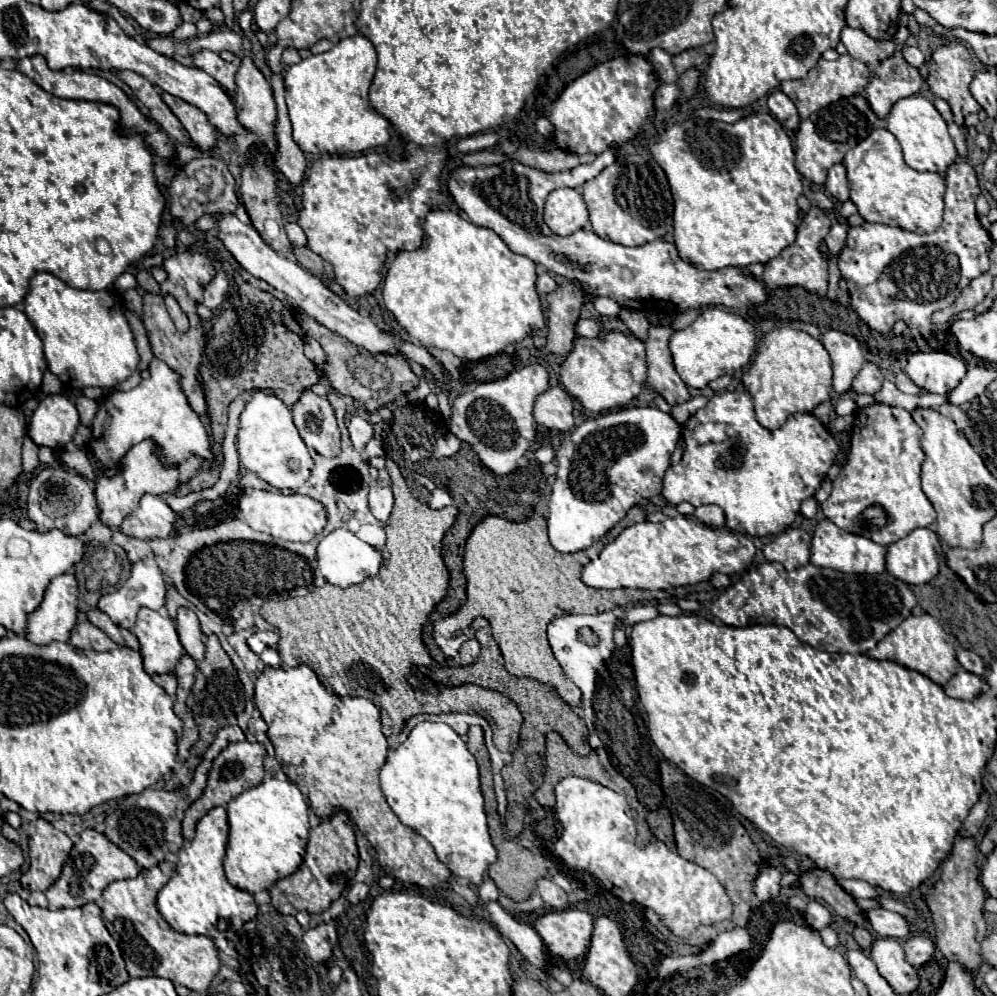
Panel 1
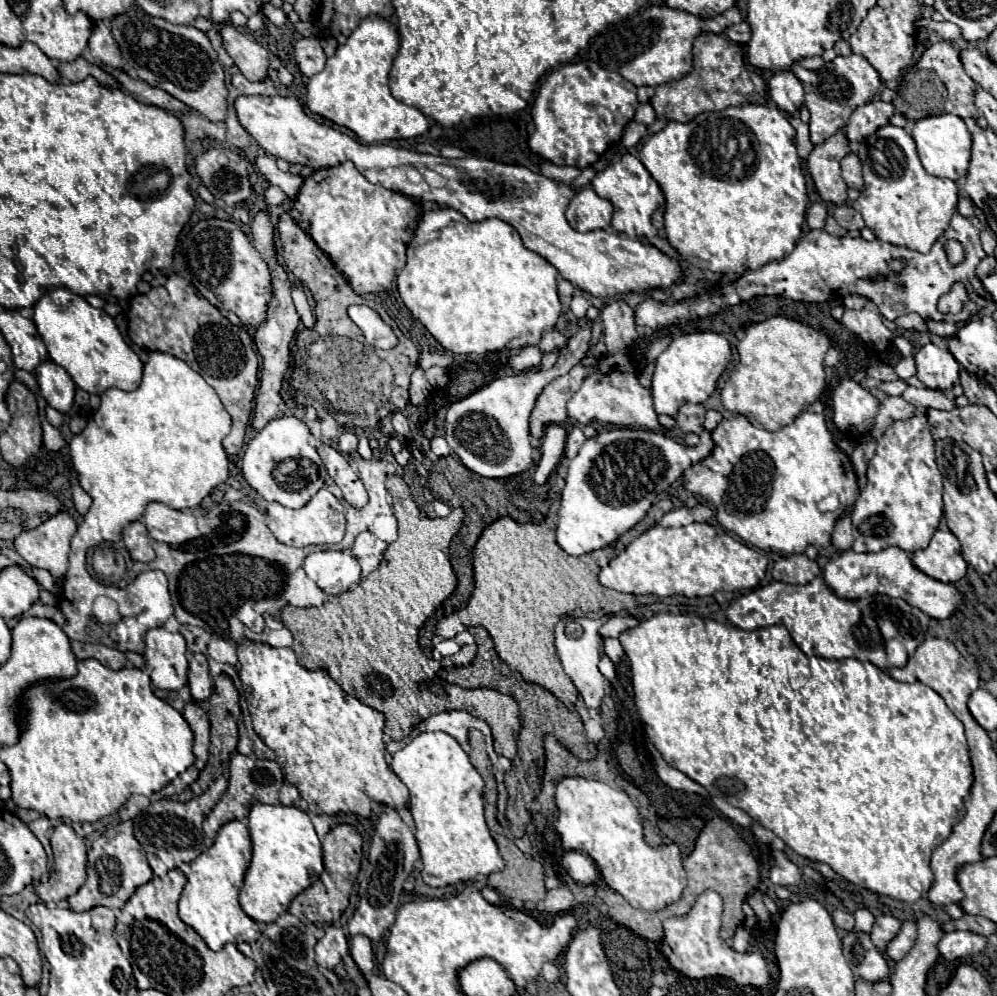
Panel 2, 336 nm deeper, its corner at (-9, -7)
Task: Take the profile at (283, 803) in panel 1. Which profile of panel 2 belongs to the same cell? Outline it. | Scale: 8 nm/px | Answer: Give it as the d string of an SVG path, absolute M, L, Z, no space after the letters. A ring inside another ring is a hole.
M253 803L247 815L247 827L253 843L253 857L245 873L239 903L251 919L271 923L287 911L295 895L313 885L323 873L321 841L309 815L293 805Z

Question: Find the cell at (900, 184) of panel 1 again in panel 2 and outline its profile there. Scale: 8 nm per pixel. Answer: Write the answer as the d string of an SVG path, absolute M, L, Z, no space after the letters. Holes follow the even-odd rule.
M885 125L859 141L857 155L863 165L865 187L855 201L855 209L863 215L865 225L881 241L929 253L931 245L949 227L957 209L957 185L951 179L939 179L925 173L913 137L895 125Z

